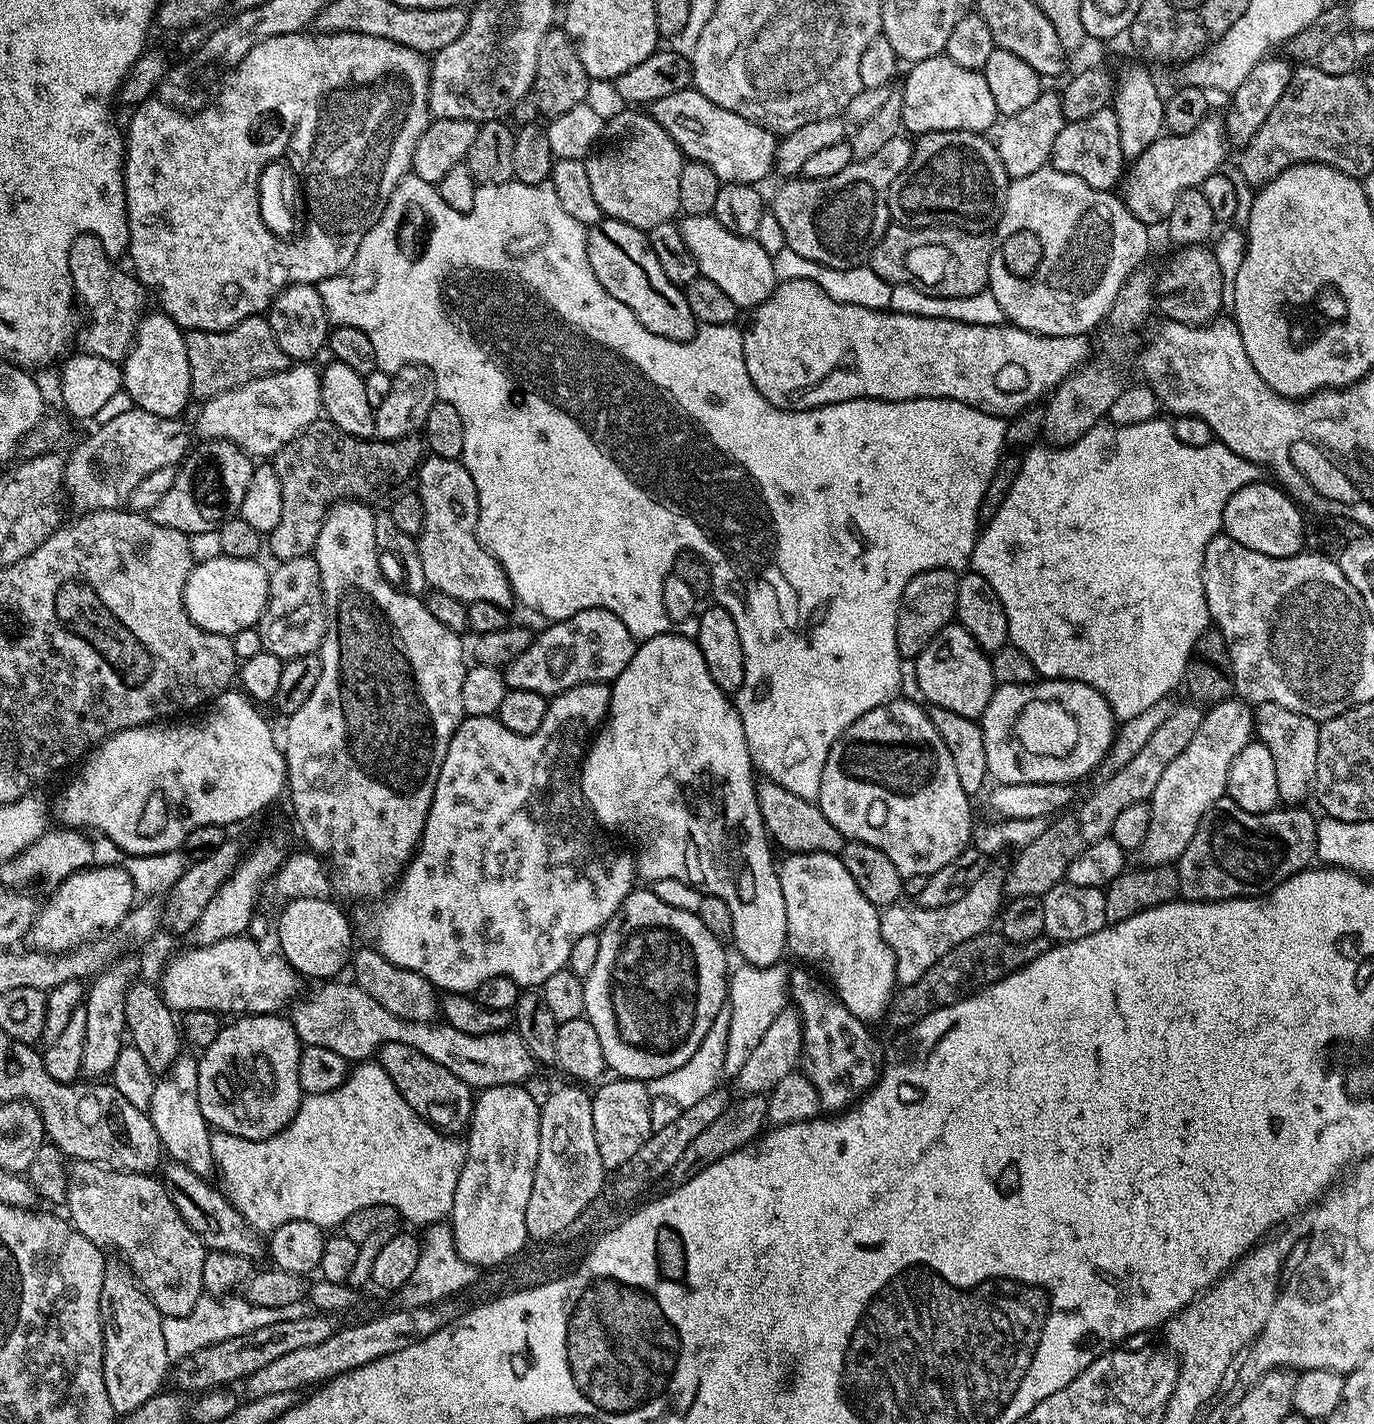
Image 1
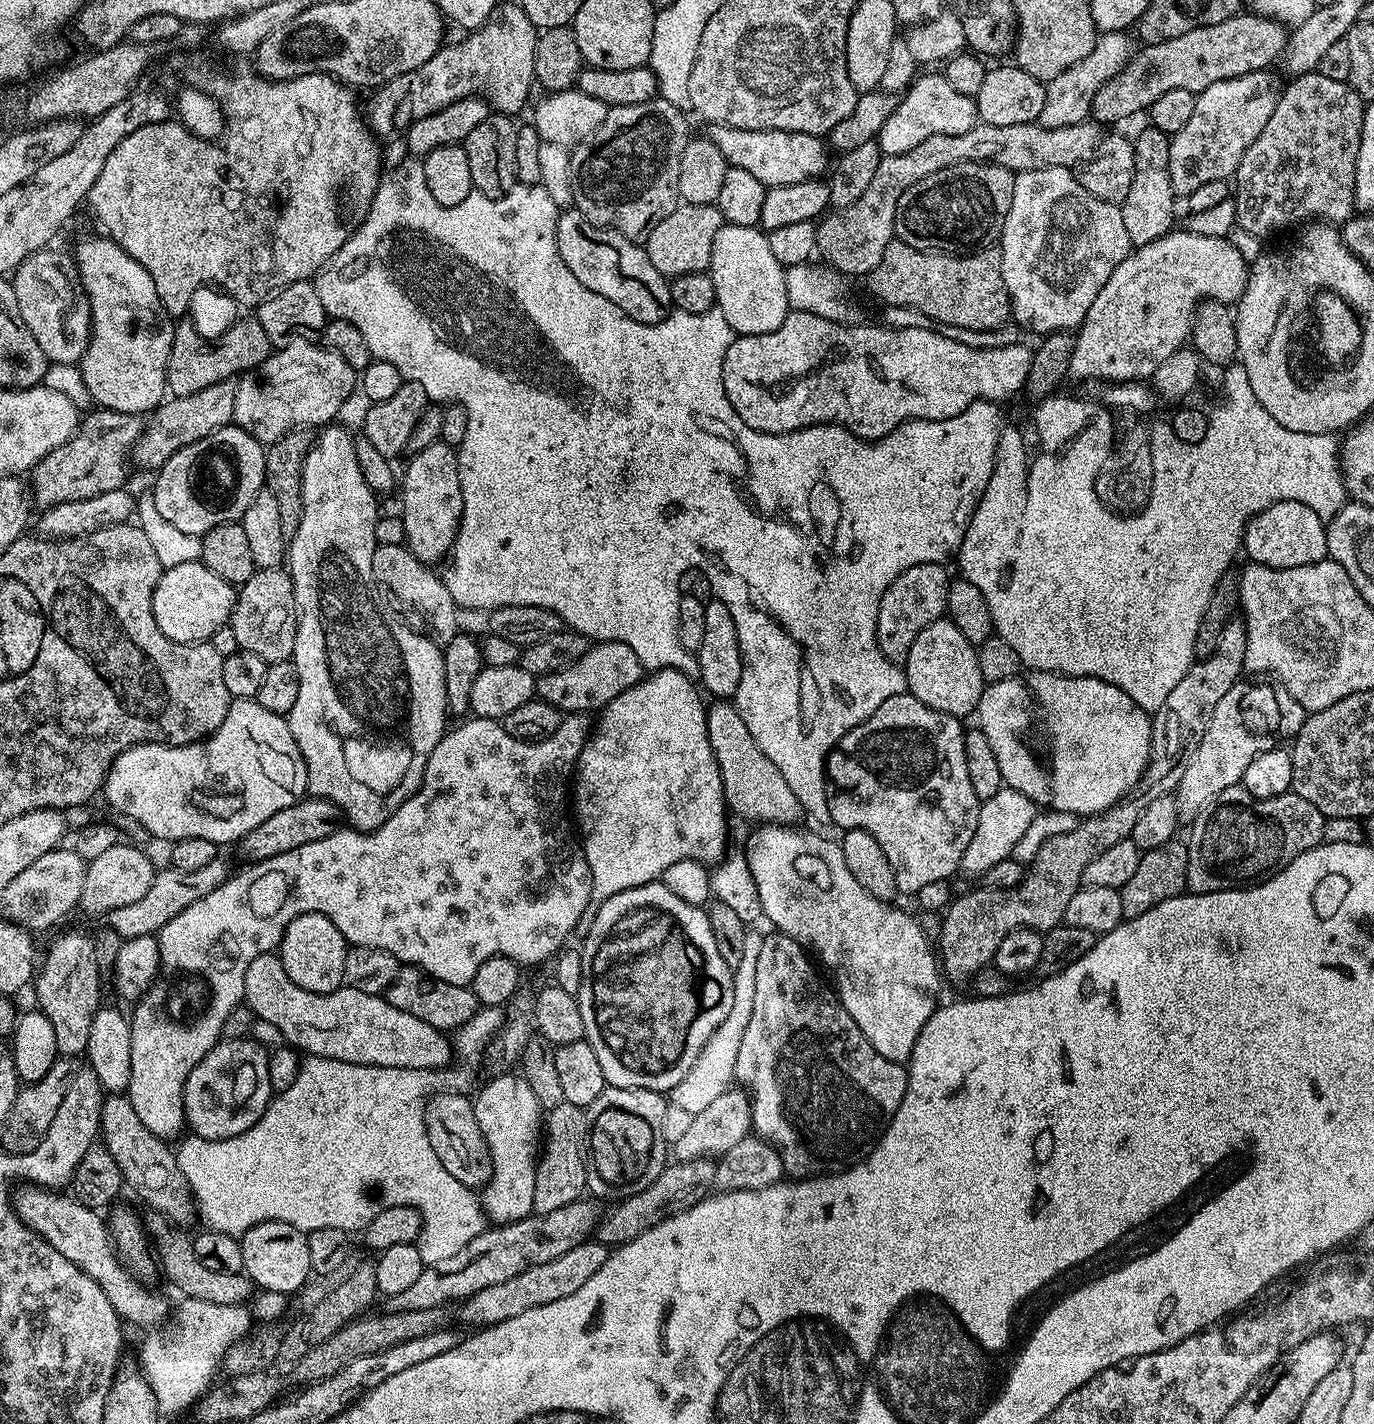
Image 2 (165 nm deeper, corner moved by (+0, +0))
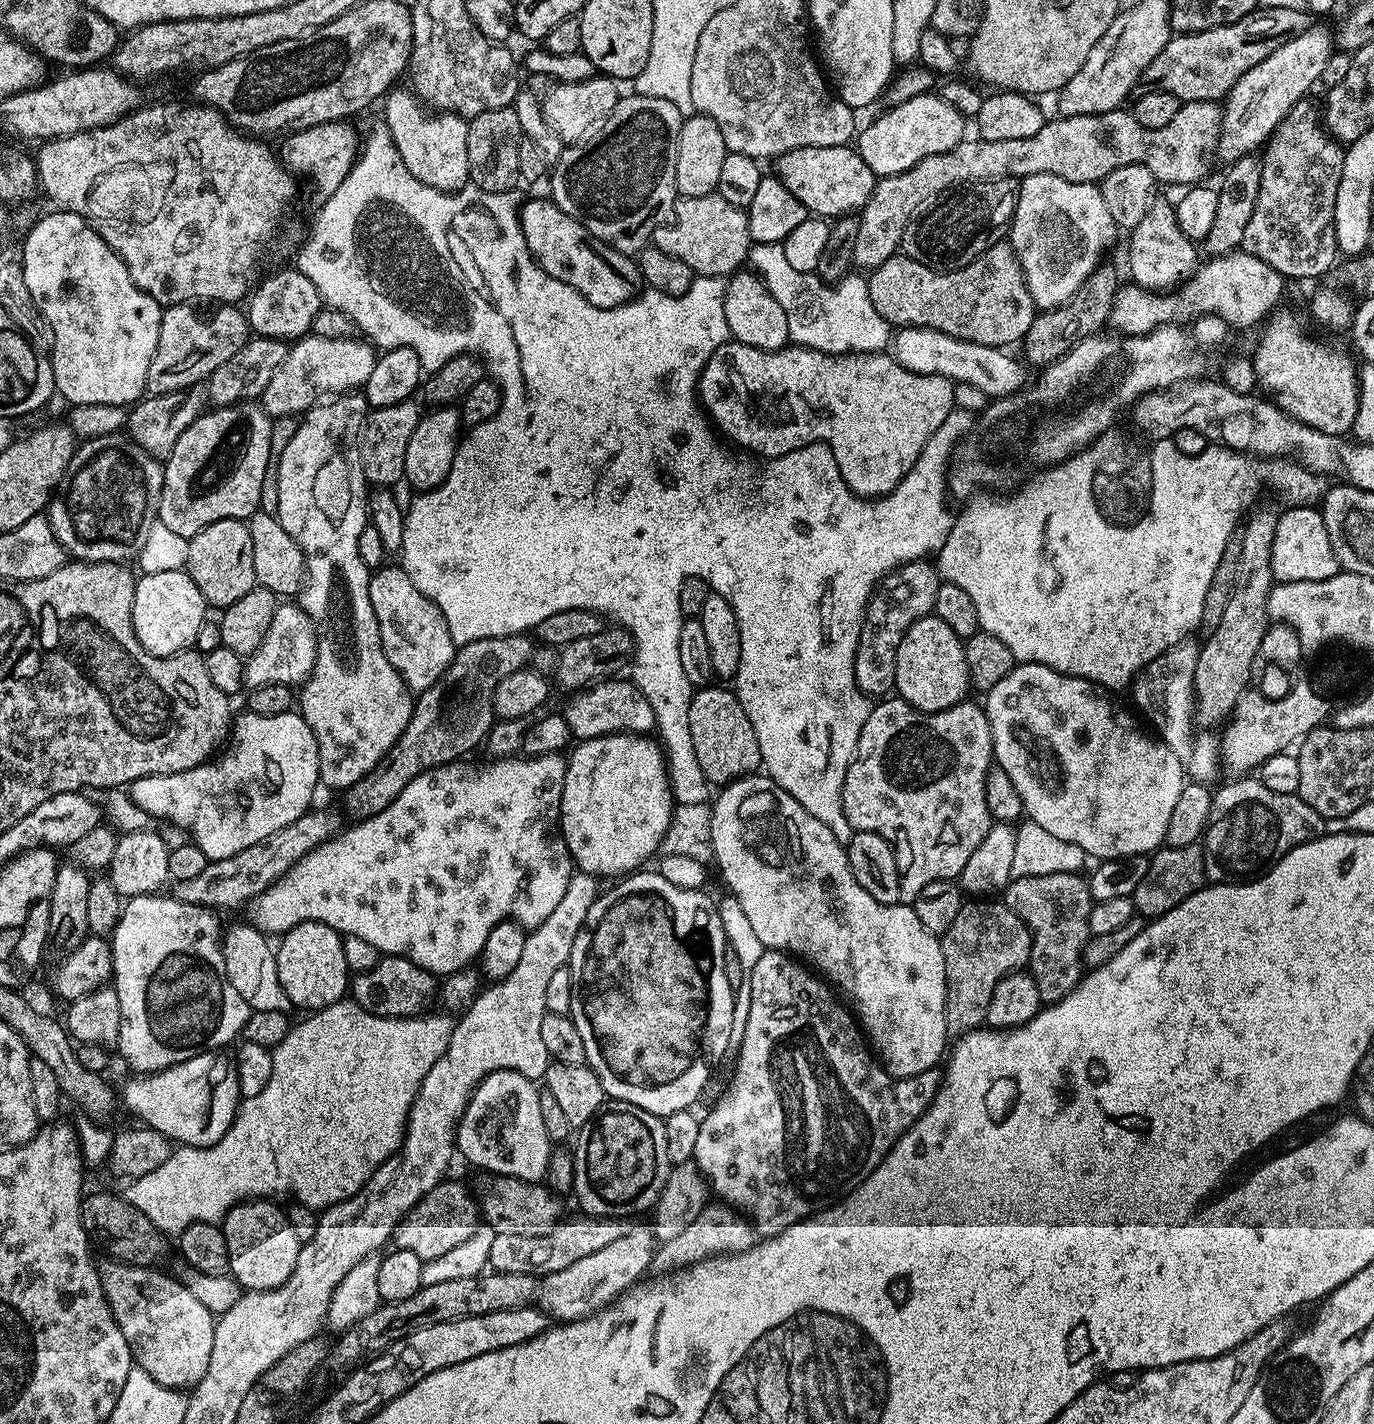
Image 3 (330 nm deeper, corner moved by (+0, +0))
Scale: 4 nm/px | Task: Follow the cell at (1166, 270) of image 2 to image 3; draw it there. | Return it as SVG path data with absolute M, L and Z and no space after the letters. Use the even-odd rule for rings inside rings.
M1243 250L1213 256L1205 261L1183 286L1175 290L1149 292L1131 282L1125 283L1114 298L1111 327L1116 327L1113 329L1117 333L1126 336L1141 336L1164 324L1184 326L1195 321L1197 316L1215 312L1233 329L1252 328L1262 323L1272 311L1277 311L1276 303L1284 296L1286 277L1278 274L1274 266L1266 266L1262 258L1254 258Z

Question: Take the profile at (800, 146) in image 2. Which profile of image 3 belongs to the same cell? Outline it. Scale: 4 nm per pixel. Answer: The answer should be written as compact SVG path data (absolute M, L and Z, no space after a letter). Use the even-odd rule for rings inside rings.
M802 146L786 154L775 157L775 175L802 202L813 217L839 218L859 213L866 206L870 194L874 194L877 177L862 162L855 147L842 146Z

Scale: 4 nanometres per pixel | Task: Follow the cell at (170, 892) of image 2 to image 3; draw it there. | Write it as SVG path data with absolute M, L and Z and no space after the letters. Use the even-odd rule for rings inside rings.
M324 808L317 812L309 810L290 826L278 830L278 834L270 834L270 838L266 838L261 844L246 846L246 850L230 858L211 861L202 874L177 883L174 888L175 899L187 904L202 904L213 910L251 905L258 894L262 894L271 884L284 877L303 856L310 854L310 850L336 836L342 828L340 818L342 819L340 812L327 812Z

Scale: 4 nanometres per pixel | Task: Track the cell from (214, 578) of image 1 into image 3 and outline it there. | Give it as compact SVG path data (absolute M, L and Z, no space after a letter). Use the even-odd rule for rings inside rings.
M165 570L162 574L145 572L137 579L134 590L134 634L138 634L138 642L142 642L142 646L155 656L172 656L175 652L191 649L198 638L198 630L206 619L204 608L206 609L206 602L202 598L202 592L198 590L198 586L194 586L194 578L190 578L187 571Z

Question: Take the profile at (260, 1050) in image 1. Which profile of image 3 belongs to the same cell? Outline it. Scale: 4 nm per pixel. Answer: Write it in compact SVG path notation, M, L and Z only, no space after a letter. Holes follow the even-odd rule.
M205 1050L199 1052L181 1064L163 1068L160 1072L151 1074L132 1074L124 1084L122 1092L122 1108L132 1116L137 1116L141 1125L158 1130L163 1136L180 1146L190 1148L208 1148L230 1130L236 1117L236 1110L240 1107L241 1095L238 1086L238 1074L235 1063L224 1056L219 1056L219 1051Z

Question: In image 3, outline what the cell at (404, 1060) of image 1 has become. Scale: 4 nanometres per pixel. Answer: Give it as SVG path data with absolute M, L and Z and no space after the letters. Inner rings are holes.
M493 1175L478 1192L478 1207L482 1220L496 1234L522 1234L523 1236L541 1236L560 1223L561 1197L540 1182L520 1180L516 1176Z

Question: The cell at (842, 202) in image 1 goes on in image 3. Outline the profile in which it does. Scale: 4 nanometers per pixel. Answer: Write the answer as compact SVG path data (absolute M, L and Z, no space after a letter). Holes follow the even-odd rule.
M1190 100L1181 103L1174 119L1158 130L1138 126L1131 111L1117 110L1049 119L1031 138L1014 138L1007 142L965 138L954 150L946 150L946 154L934 154L902 174L877 179L874 194L870 194L859 217L855 267L871 270L897 255L906 226L957 184L973 184L975 180L1020 180L1034 174L1054 174L1066 178L1066 182L1096 184L1104 180L1110 170L1118 170L1118 166L1144 164L1161 185L1199 185L1214 161L1221 115L1222 108L1217 101Z

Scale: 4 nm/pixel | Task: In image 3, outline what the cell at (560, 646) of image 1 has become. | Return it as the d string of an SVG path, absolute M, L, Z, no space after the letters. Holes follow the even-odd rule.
M620 678L599 679L591 686L577 691L572 701L562 708L566 718L566 726L570 726L573 737L577 741L609 736L615 732L634 732L648 734L657 727L656 715L642 690L631 680Z

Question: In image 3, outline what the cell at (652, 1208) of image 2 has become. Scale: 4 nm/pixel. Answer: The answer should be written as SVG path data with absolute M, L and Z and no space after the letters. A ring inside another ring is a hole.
M576 1214L573 1220L561 1219L560 1223L541 1236L523 1236L522 1234L496 1234L494 1242L490 1242L488 1268L494 1272L506 1274L526 1274L543 1278L552 1272L566 1270L566 1266L573 1265L589 1254L602 1250L602 1246L610 1246L622 1238L622 1234L630 1234L634 1227L628 1218L601 1218L587 1214Z

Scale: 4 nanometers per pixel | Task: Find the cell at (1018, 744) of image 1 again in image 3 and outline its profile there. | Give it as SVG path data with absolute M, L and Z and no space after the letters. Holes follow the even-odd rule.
M1017 663L1016 667L1010 670L1010 674L1006 674L1006 678L1002 678L1002 682L998 682L998 686L990 689L982 700L984 713L990 722L992 755L998 767L1006 770L1006 774L1010 774L1010 782L1014 782L1014 790L1018 790L1018 794L1022 798L1024 816L1029 821L1042 826L1047 833L1052 834L1055 838L1061 839L1062 842L1080 846L1088 858L1096 856L1097 861L1113 860L1123 856L1148 856L1157 851L1166 841L1166 830L1170 826L1170 814L1174 814L1174 806L1186 783L1184 765L1174 754L1174 750L1170 750L1170 746L1166 746L1166 742L1161 740L1159 735L1149 731L1135 715L1132 717L1118 701L1111 700L1108 696L1111 695L1107 691L1101 690L1090 680L1055 672L1050 670L1050 666Z

